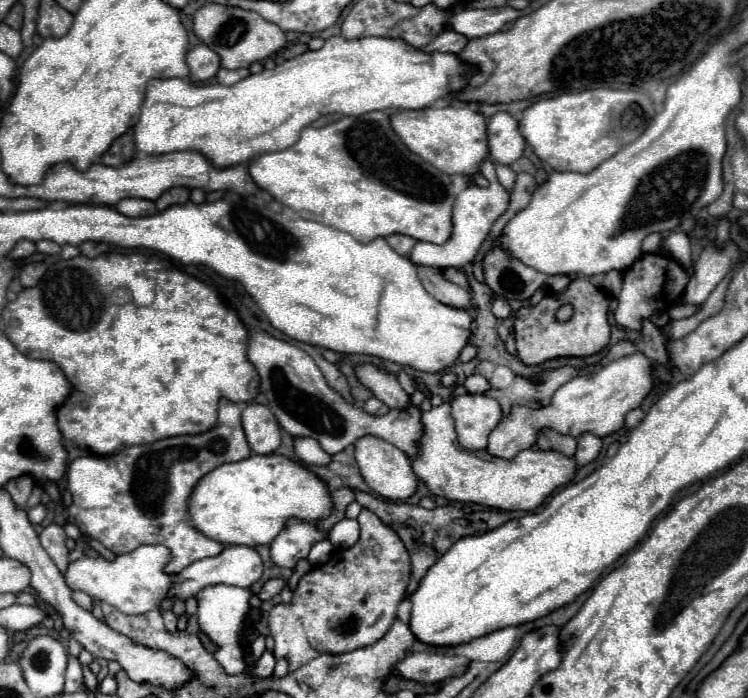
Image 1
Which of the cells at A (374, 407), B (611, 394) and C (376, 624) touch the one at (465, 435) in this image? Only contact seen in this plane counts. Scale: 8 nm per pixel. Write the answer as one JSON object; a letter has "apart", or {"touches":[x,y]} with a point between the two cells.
{"A":"apart","B":{"touches":[491,431]},"C":"apart"}

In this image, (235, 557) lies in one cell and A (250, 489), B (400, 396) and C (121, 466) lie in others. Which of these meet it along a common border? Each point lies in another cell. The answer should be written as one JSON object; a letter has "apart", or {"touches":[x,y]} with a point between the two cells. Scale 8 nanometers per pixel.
{"A":{"touches":[240,543]},"B":"apart","C":{"touches":[200,559]}}

